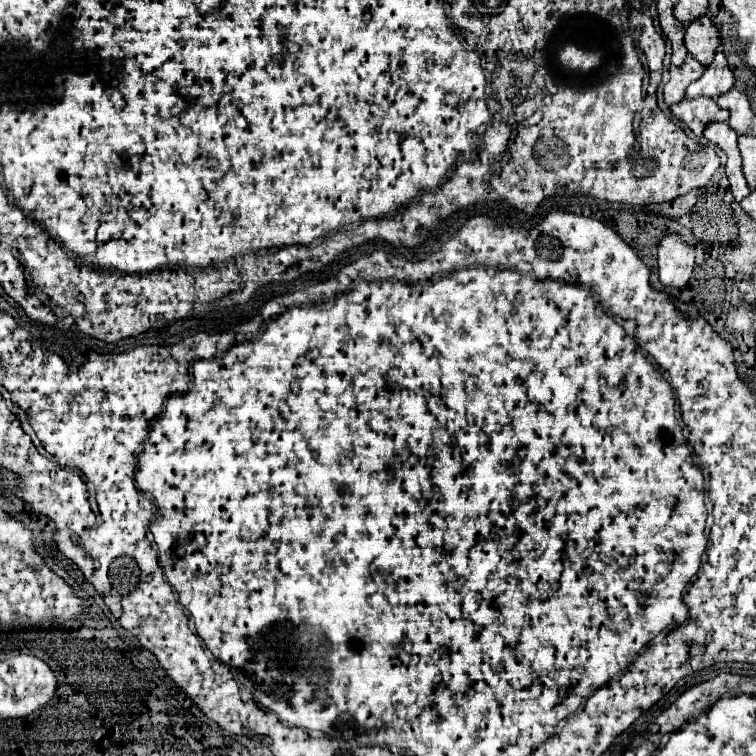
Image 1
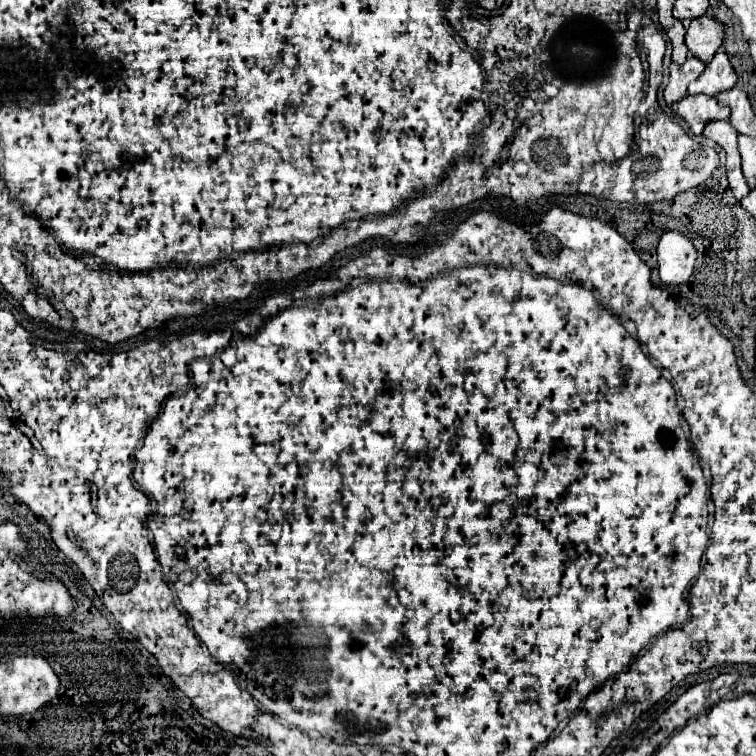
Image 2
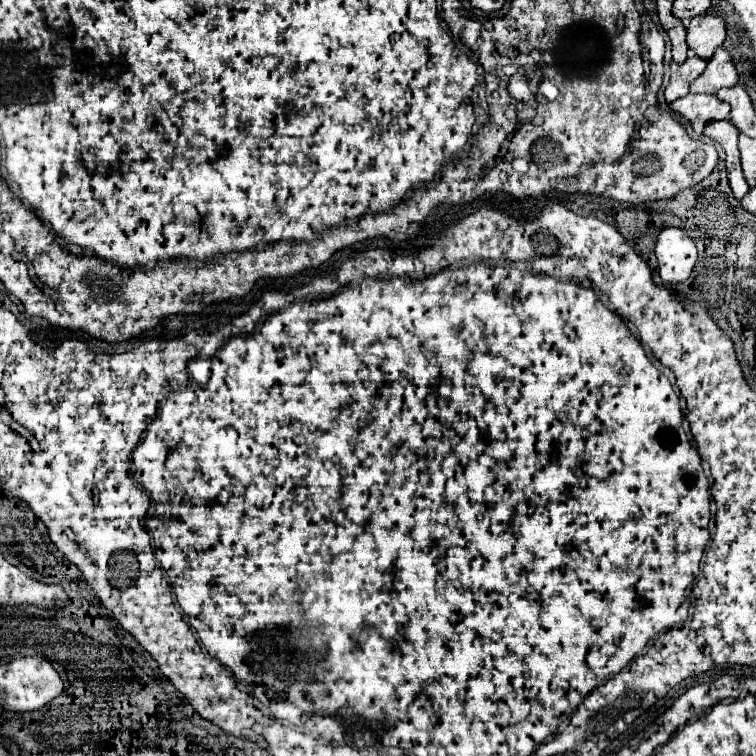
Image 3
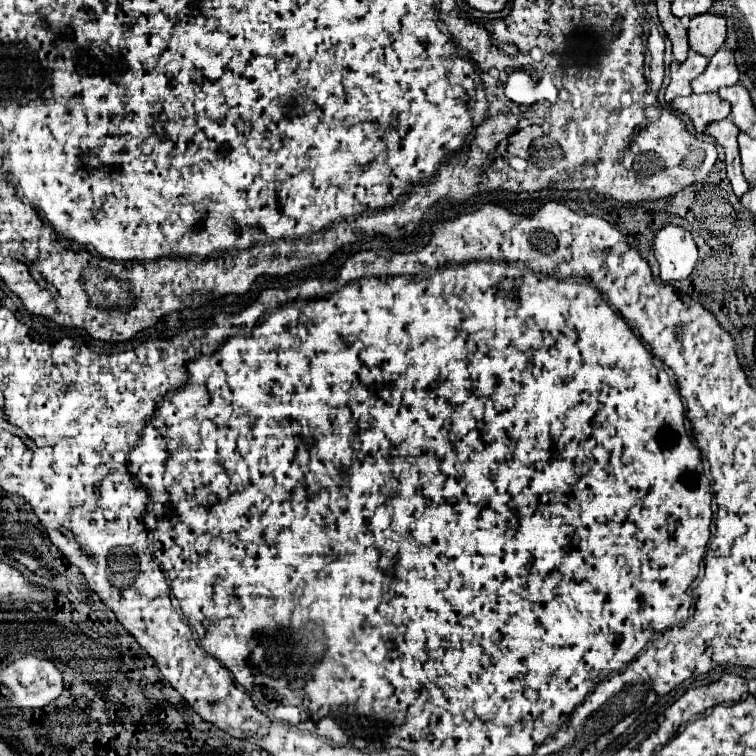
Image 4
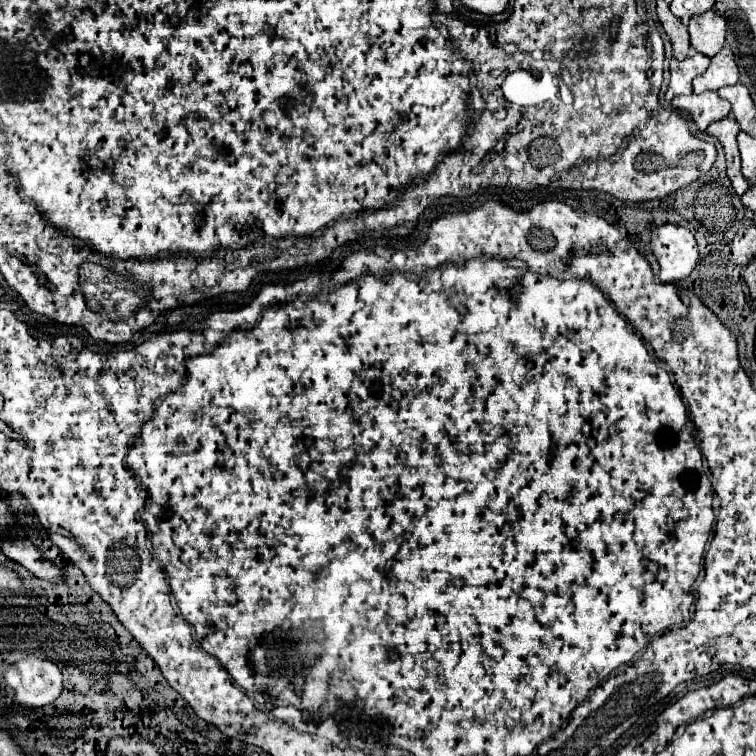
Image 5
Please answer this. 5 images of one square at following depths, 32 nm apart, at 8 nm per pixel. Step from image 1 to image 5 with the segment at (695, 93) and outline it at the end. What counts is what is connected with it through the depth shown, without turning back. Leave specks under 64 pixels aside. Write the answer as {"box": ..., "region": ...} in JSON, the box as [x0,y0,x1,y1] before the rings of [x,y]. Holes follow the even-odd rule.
{"box":[692,46,738,92],"region":[[[724,46],[710,62],[708,70],[704,74],[700,74],[692,84],[694,84],[694,92],[716,92],[722,86],[732,86],[738,82],[738,66],[734,62],[734,54],[728,46]]]}

